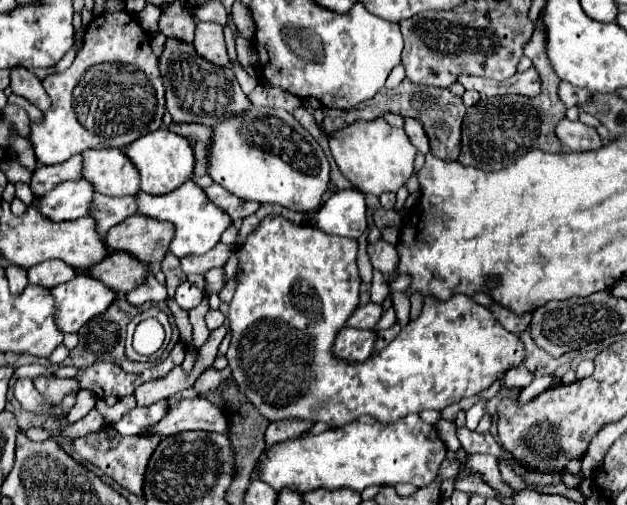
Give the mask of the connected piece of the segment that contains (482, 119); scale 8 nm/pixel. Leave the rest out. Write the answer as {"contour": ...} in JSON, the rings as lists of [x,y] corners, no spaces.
{"contour":[[[538,18],[536,30],[528,44],[524,46],[524,56],[534,62],[534,68],[542,78],[542,94],[538,98],[526,96],[496,96],[496,98],[480,98],[478,104],[468,108],[462,124],[462,150],[458,162],[464,166],[476,166],[482,170],[500,170],[512,164],[518,156],[528,150],[544,150],[544,152],[564,152],[556,136],[556,124],[566,116],[564,104],[556,96],[558,76],[552,72],[552,64],[546,52],[546,32],[544,20]]]}

